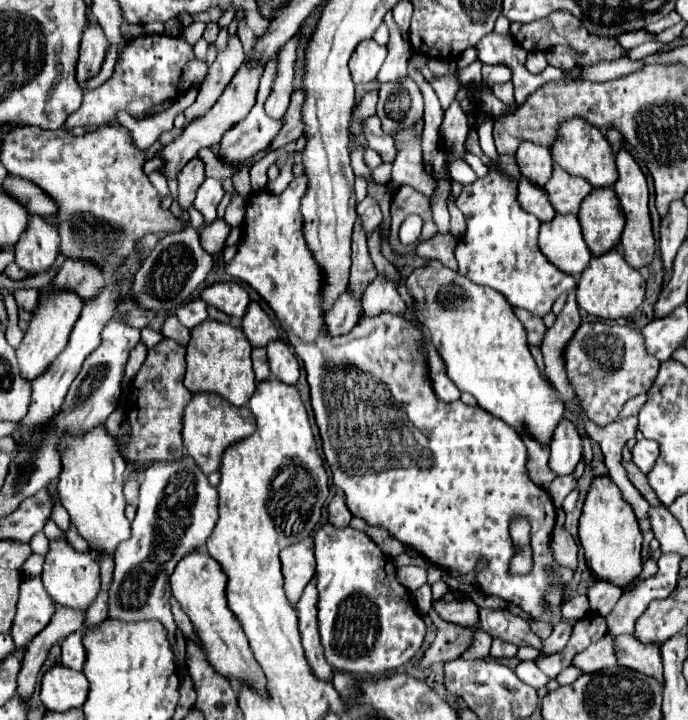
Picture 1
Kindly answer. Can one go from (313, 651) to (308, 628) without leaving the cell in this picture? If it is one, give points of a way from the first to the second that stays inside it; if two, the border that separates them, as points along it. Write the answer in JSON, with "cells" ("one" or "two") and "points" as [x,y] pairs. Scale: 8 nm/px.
{"cells":"one","points":[[309,640]]}

